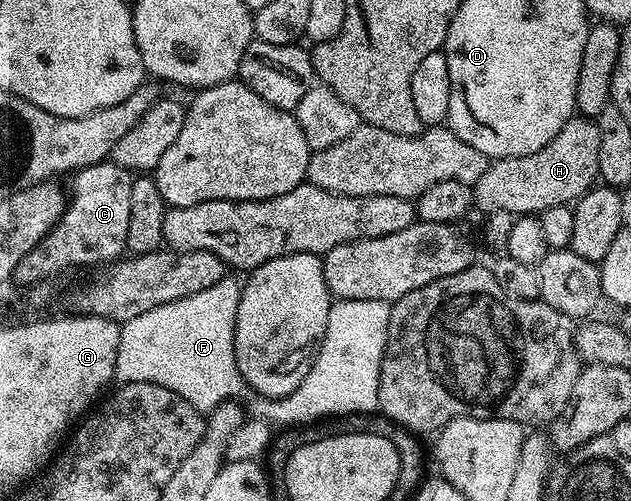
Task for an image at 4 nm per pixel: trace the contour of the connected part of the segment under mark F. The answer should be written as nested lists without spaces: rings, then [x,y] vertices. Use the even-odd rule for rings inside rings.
[[[233,276],[172,304],[160,304],[136,320],[120,326],[120,344],[116,352],[115,375],[123,383],[160,384],[176,396],[184,396],[192,408],[215,410],[222,402],[237,399],[244,390],[242,374],[236,364],[234,329],[242,286]]]

